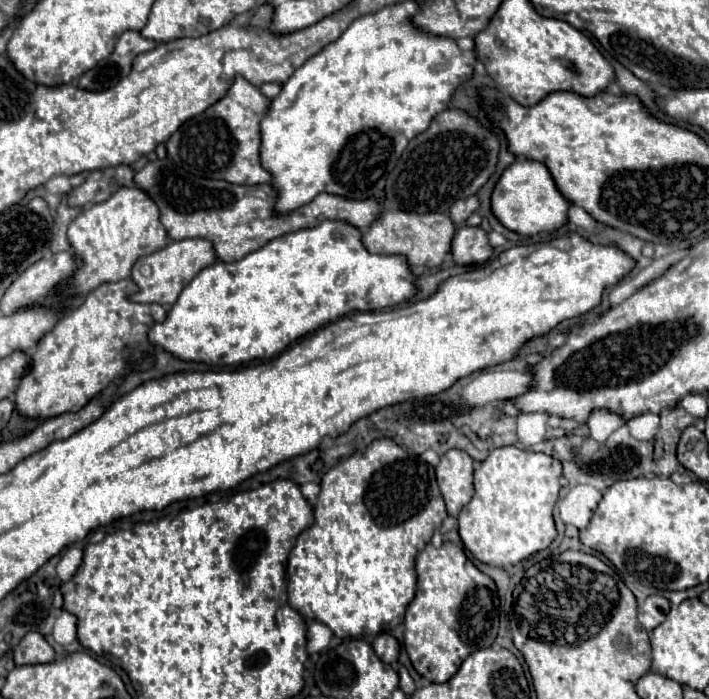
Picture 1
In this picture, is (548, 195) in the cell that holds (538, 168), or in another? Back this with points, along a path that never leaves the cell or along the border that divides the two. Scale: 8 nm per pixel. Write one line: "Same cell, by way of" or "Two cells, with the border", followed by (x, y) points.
Same cell, by way of (543, 183)

